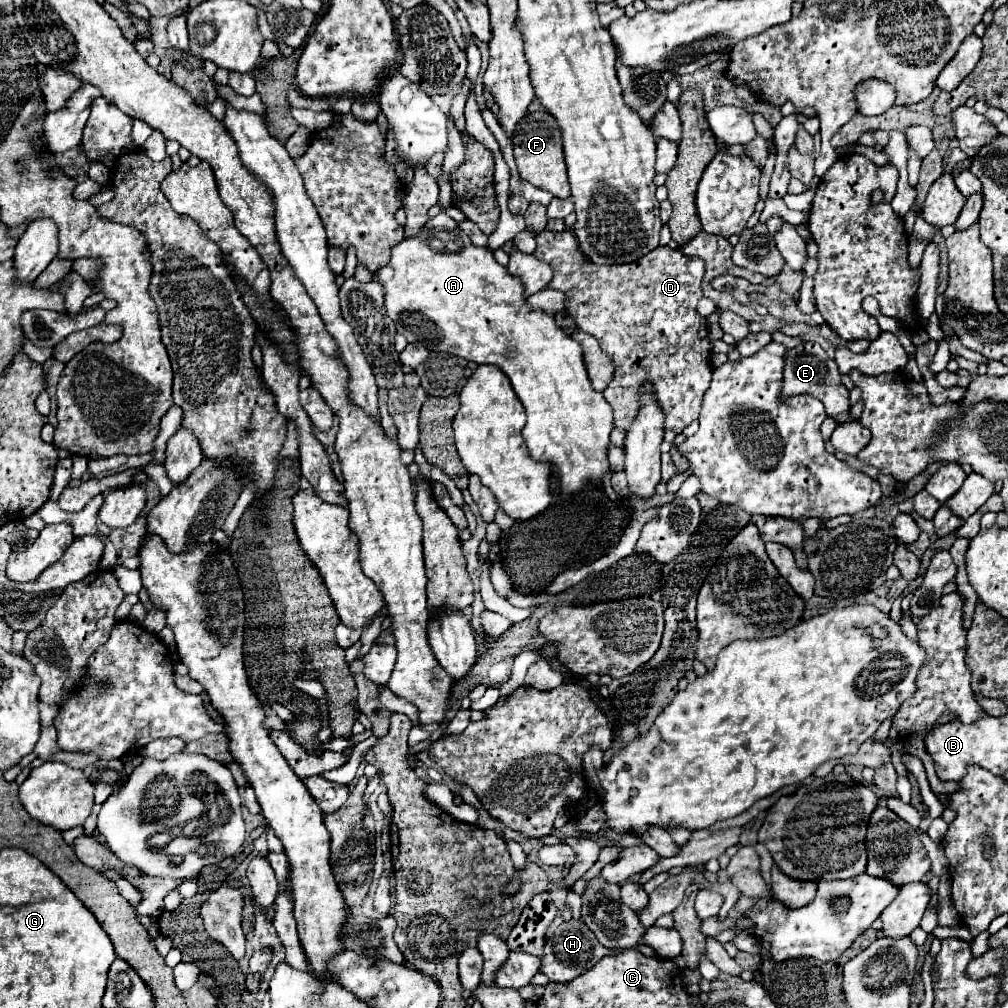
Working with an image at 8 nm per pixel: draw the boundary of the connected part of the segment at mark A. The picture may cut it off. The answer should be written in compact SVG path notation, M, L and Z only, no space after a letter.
M441 212L431 218L417 236L397 244L391 252L391 262L379 268L373 278L385 286L387 316L395 320L397 332L403 334L407 342L419 342L435 352L451 352L475 364L491 364L505 372L527 412L523 438L529 452L533 458L551 462L553 468L557 468L563 496L589 492L589 484L601 484L603 474L609 472L607 446L613 430L613 410L603 398L603 392L595 392L591 386L581 344L557 326L551 314L527 306L525 286L495 260L489 248L473 246L457 222Z

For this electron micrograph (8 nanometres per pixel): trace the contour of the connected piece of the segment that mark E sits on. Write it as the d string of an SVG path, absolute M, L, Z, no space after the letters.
M805 342L805 346L797 346L797 348L789 350L789 354L787 354L781 398L789 398L795 394L811 394L811 396L819 398L827 408L827 416L831 416L839 424L857 420L857 418L851 418L849 390L841 382L841 374L837 370L835 360L817 342Z

